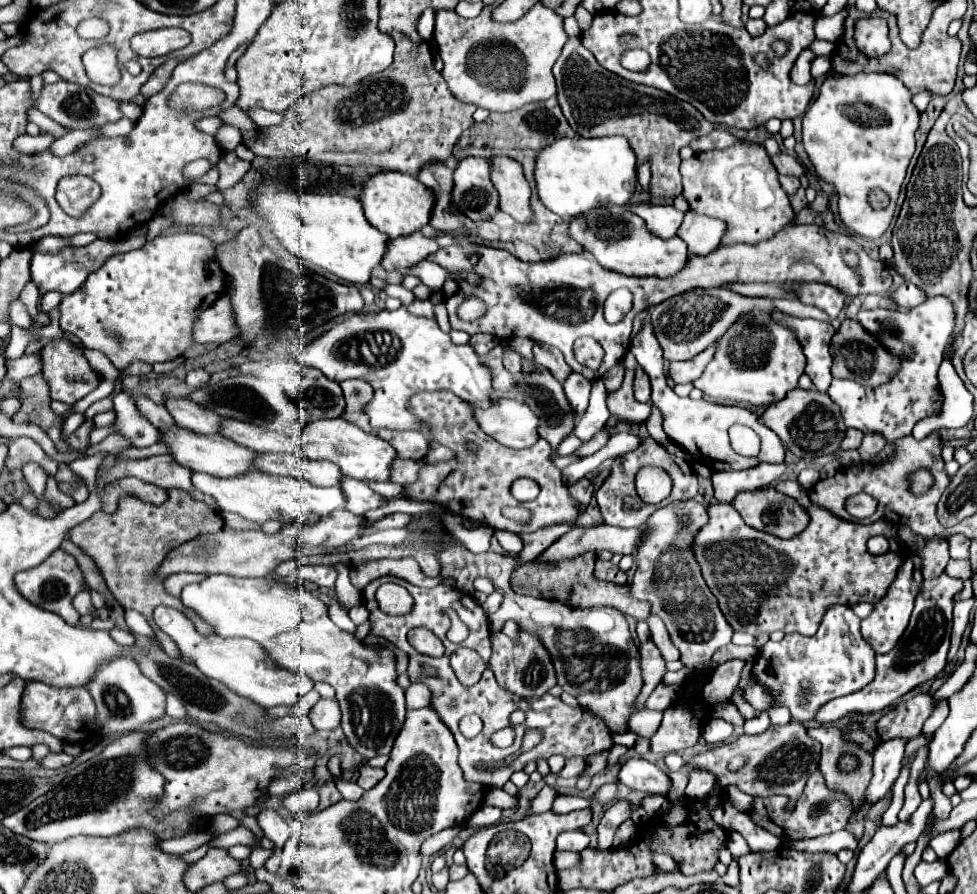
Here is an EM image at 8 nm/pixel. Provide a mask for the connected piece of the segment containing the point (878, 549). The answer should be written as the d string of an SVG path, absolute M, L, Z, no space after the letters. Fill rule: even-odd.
M876 535L876 537L870 537L868 541L868 551L872 555L882 555L888 551L888 539L882 537L882 535Z

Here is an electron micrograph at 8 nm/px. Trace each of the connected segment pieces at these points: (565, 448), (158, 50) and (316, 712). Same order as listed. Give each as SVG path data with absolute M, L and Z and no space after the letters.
M570 435L570 437L566 437L566 439L560 443L558 455L570 455L570 453L574 453L578 447L582 447L582 445L584 445L584 441L580 441L576 435Z
M156 29L132 37L132 49L142 57L162 57L186 47L188 43L190 35L184 29Z
M320 699L310 709L310 721L316 729L336 729L340 725L340 707L334 699Z

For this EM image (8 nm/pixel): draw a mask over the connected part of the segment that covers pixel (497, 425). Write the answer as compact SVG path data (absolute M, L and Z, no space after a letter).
M514 397L492 399L492 405L486 409L472 405L472 413L480 429L502 445L524 449L538 441L538 417L526 403Z

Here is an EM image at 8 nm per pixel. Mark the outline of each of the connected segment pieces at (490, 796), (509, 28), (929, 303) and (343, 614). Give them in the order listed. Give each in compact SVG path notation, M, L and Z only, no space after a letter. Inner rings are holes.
M503 789L489 790L485 793L483 806L494 806L503 810L503 807L515 807L518 805L518 799L509 795Z
M538 3L520 21L494 23L492 9L485 5L474 19L458 17L446 9L436 11L434 41L444 61L442 75L448 89L458 101L474 103L488 111L514 111L556 95L552 65L566 43L562 17Z
M932 297L912 309L898 309L890 305L882 305L872 311L860 309L856 319L872 337L878 337L878 343L882 343L888 353L902 359L900 369L894 373L890 383L876 387L876 391L858 385L856 381L834 379L828 395L834 403L838 403L848 427L860 429L864 435L878 433L888 443L894 443L896 439L908 437L918 421L938 417L944 411L938 367L944 359L948 337L954 329L954 309L946 297Z
M314 591L314 595L316 595L318 599L322 599L324 603L328 603L330 619L332 619L332 621L342 629L342 631L346 631L346 633L354 633L354 631L356 631L356 625L350 621L348 611L342 609L342 607L336 603L336 599L334 599L332 595L324 595L324 593L316 593L316 591Z

